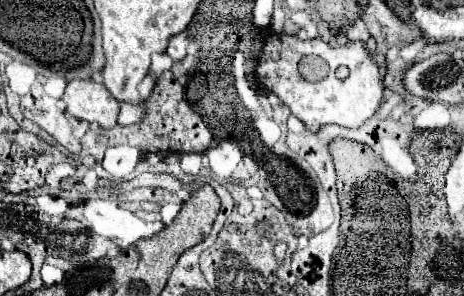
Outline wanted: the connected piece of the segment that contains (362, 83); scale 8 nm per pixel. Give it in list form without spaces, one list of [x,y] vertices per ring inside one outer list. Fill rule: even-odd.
[[[270,36],[262,58],[256,68],[258,80],[270,88],[284,104],[290,106],[292,114],[298,116],[308,130],[316,132],[322,124],[340,124],[356,128],[360,122],[366,122],[378,110],[378,104],[384,96],[384,74],[380,72],[378,60],[366,48],[366,42],[348,42],[344,46],[308,46],[310,42],[298,40],[296,36]],[[306,54],[320,56],[320,66],[324,66],[324,76],[318,82],[308,82],[298,72],[298,62]]]

